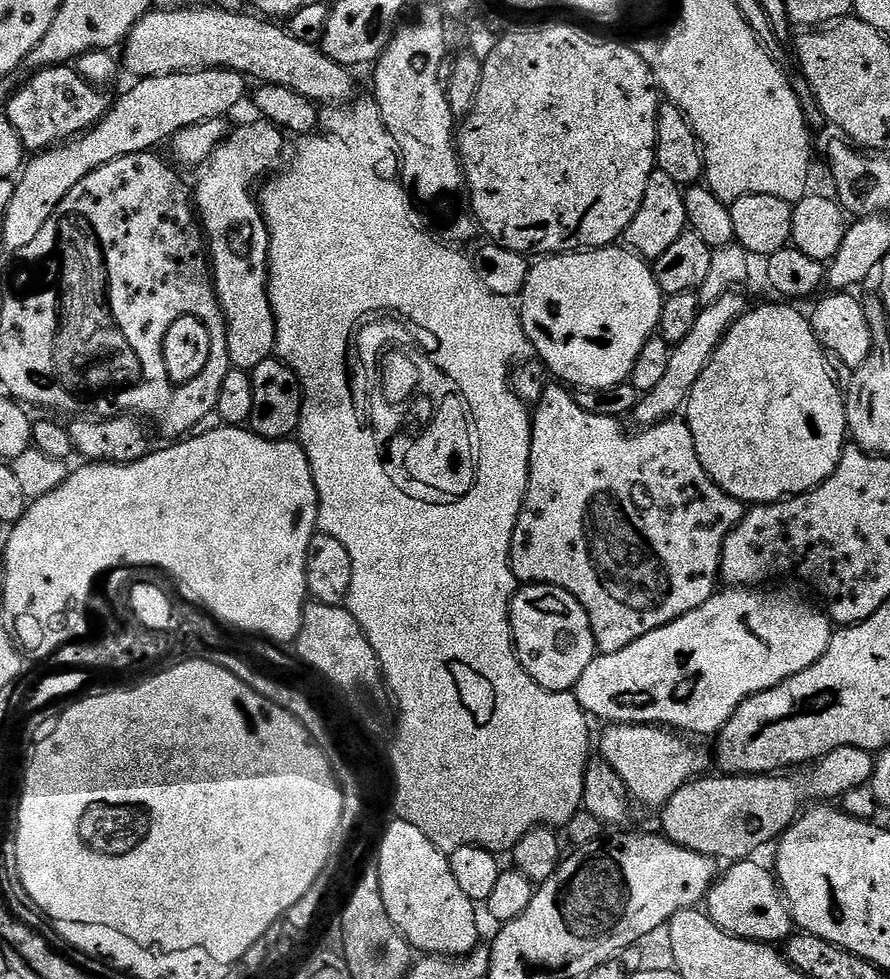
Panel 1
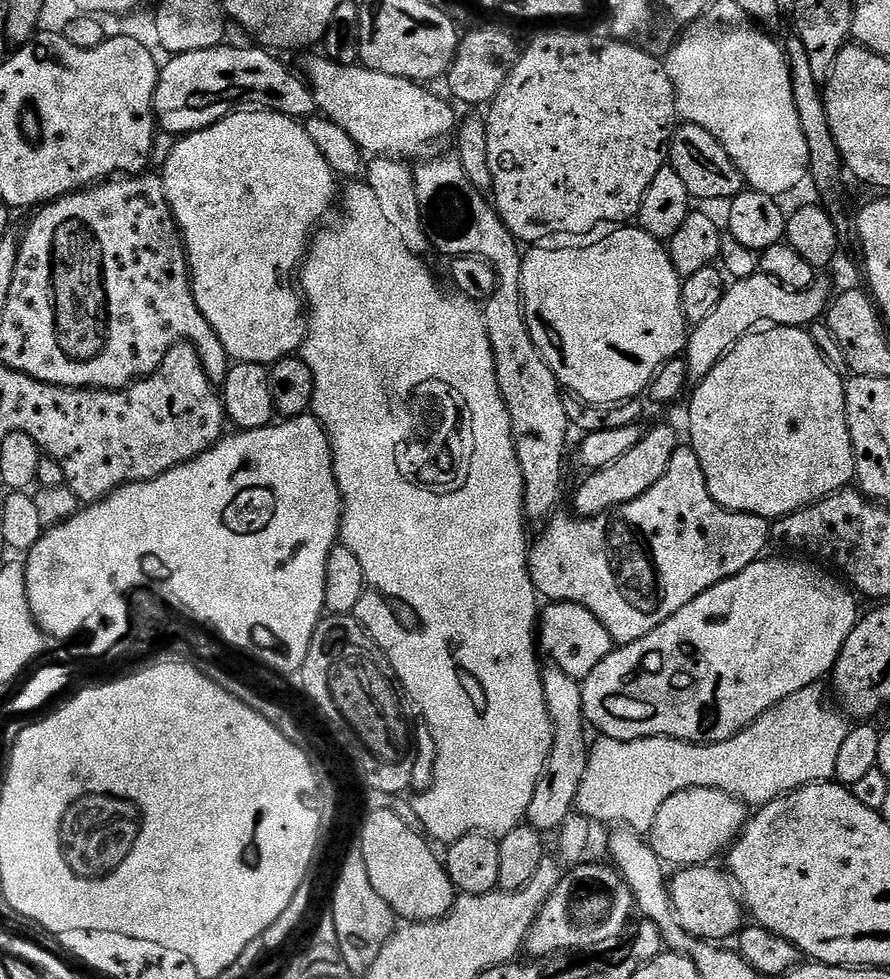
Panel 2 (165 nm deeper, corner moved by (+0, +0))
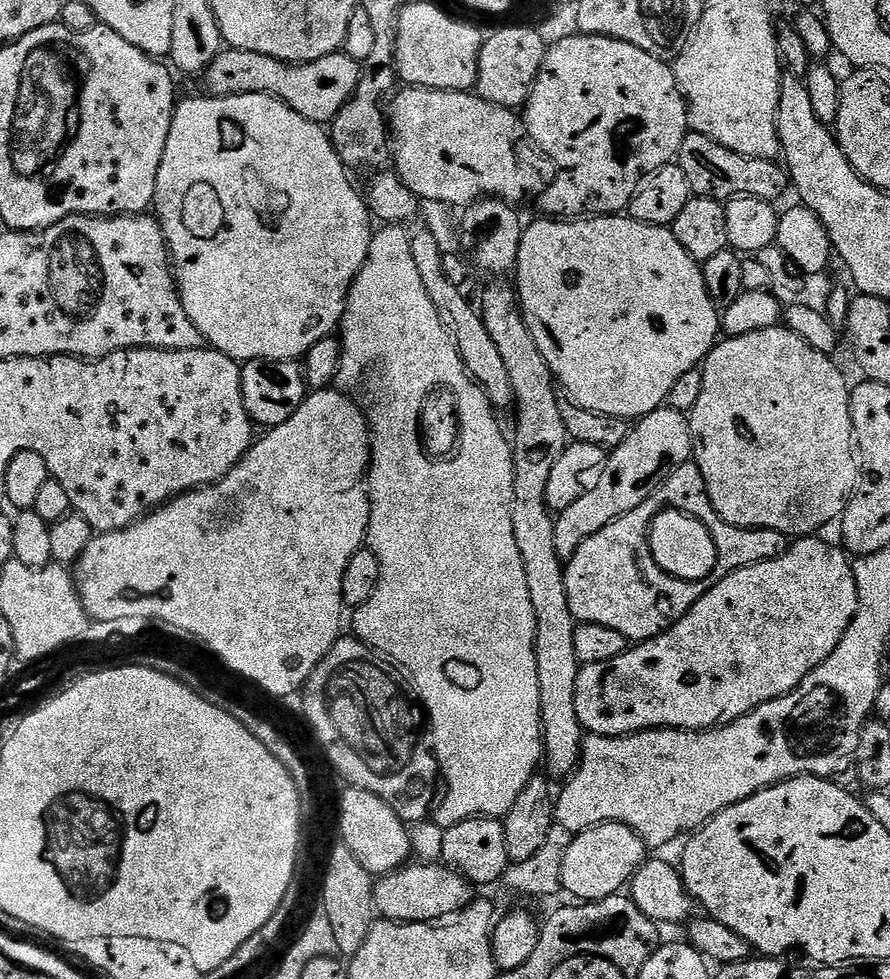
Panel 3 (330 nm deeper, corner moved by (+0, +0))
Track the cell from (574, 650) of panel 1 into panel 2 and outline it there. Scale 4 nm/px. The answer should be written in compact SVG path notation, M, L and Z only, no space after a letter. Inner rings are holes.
M552 602L548 609L541 611L538 616L538 644L541 649L548 651L548 656L555 667L560 668L570 678L583 682L592 673L594 666L602 662L614 650L614 645L606 626L577 604L562 604Z

